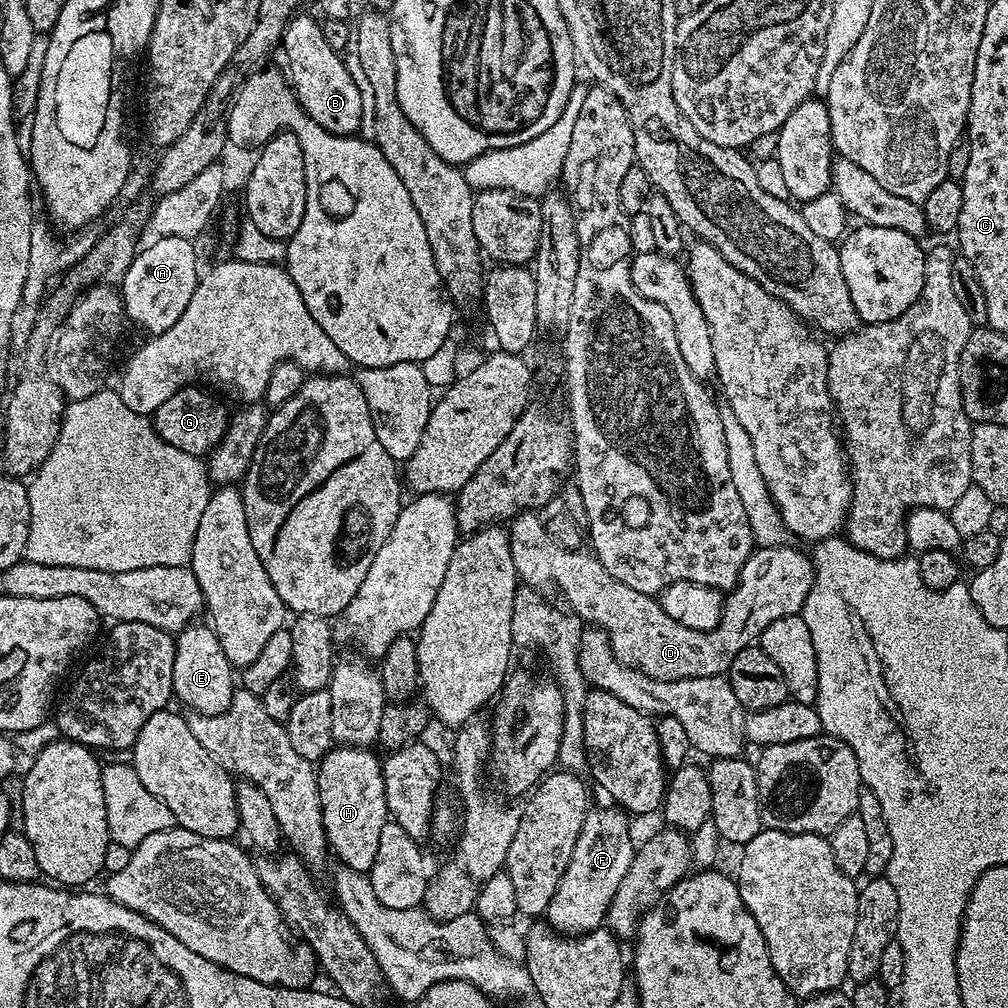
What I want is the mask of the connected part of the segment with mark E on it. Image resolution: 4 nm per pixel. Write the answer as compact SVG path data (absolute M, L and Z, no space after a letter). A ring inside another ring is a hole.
M193 622L181 629L175 637L176 657L174 658L174 674L172 690L175 699L181 700L189 709L189 713L198 716L222 714L230 706L234 685L232 672L234 666L226 658L220 640L207 623Z

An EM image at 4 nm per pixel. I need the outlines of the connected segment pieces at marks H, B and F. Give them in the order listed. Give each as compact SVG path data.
M333 747L323 760L319 761L316 770L316 781L320 791L320 809L324 822L324 833L333 857L340 859L339 863L345 868L371 873L374 862L378 858L378 838L382 838L382 830L389 823L388 807L384 797L384 770L381 757L375 756L375 751L367 748Z
M304 15L293 16L282 41L282 52L285 52L290 59L304 60L300 64L300 77L294 80L294 91L304 107L304 113L314 118L314 122L318 122L322 130L335 136L356 136L359 133L360 123L364 120L365 93L358 80L356 85L351 70L344 65L345 57L330 46L326 46L321 21Z
M593 807L582 822L582 830L578 834L578 842L574 842L574 854L570 854L570 866L566 866L566 874L562 874L562 882L558 882L558 890L550 902L546 918L552 922L555 931L560 934L587 934L605 923L608 907L618 894L618 886L622 886L622 878L626 878L626 870L630 870L630 862L636 856L636 848L632 844L632 832L628 829L629 813L619 807Z

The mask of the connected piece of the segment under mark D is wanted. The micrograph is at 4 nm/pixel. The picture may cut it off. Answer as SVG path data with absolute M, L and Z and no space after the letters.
M520 510L511 517L507 525L508 545L514 558L517 577L525 585L537 590L545 590L553 584L564 595L564 600L572 608L580 612L588 612L592 608L592 621L595 627L607 632L612 642L612 653L621 664L646 674L655 680L681 680L695 676L724 676L730 662L738 658L742 650L753 647L761 634L770 626L770 622L778 622L778 618L798 616L803 613L804 603L810 594L813 567L811 559L804 556L796 548L763 548L757 547L740 571L740 581L736 587L725 595L722 618L718 626L709 632L690 630L690 626L682 626L682 622L674 622L666 610L662 610L659 599L642 594L638 590L626 586L626 582L618 582L591 555L583 556L583 551L564 549L554 540L545 528L545 521L532 510Z

